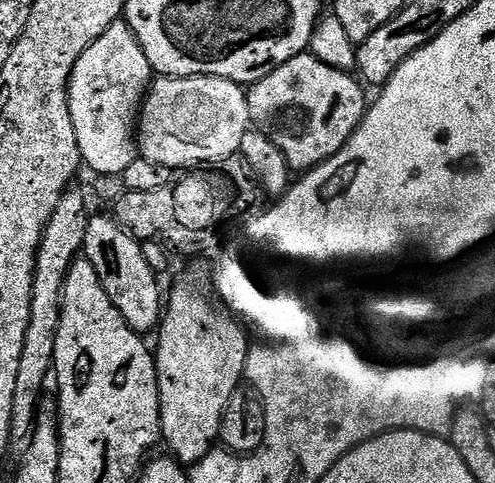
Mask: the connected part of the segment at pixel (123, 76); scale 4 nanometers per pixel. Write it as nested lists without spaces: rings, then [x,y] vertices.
[[[124,19],[117,20],[111,25],[103,35],[101,35],[94,44],[82,54],[79,62],[75,62],[75,70],[69,75],[69,105],[71,106],[71,122],[75,122],[75,138],[79,138],[79,150],[81,151],[81,159],[86,169],[90,173],[98,176],[122,176],[127,170],[127,166],[131,166],[133,160],[138,159],[139,145],[137,142],[137,121],[139,119],[139,105],[144,101],[145,93],[149,91],[151,81],[154,79],[155,73],[153,67],[147,62],[147,54],[143,54],[143,46],[139,46],[139,42],[135,38],[135,34],[129,29]]]

